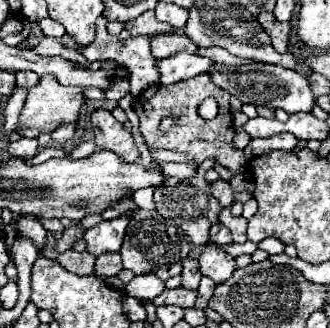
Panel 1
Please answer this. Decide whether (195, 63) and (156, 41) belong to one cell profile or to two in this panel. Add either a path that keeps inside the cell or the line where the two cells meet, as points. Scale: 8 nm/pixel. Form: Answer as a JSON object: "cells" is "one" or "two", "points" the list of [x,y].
{"cells":"two","points":[[158,59],[168,58],[169,56],[174,56],[175,54],[177,54],[177,52],[182,51],[188,53],[198,53]]}

